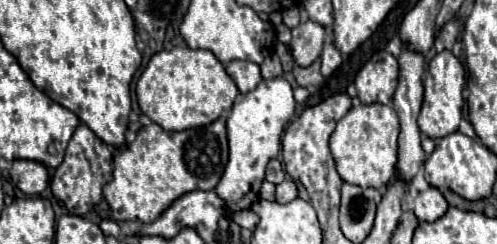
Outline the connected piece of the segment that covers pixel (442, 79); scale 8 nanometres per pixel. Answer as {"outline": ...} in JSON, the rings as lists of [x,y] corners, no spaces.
{"outline":[[[452,51],[438,53],[428,63],[427,69],[428,76],[423,80],[424,103],[422,103],[422,111],[418,117],[418,125],[420,125],[422,133],[426,133],[428,137],[438,141],[438,139],[458,131],[458,123],[462,119],[462,105],[464,105],[462,89],[464,89],[466,73],[464,73],[462,63],[452,55]]]}

